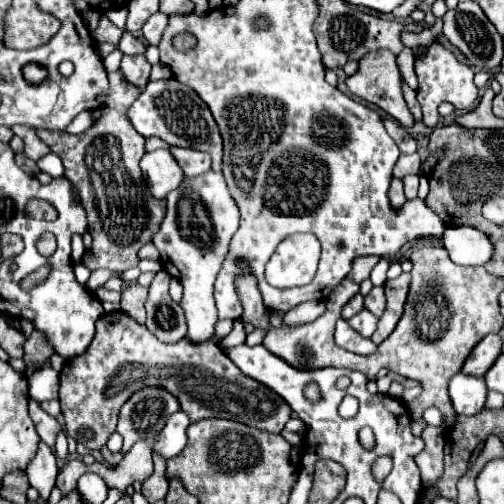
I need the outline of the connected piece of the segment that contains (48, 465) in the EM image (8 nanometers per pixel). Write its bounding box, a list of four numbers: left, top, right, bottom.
[26,442,58,500]

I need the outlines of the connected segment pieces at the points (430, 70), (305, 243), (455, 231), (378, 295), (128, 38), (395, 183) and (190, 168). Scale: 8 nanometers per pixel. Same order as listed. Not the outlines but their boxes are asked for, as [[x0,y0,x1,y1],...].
[[415,42,478,127],[266,234,320,288],[442,226,494,266],[364,288,386,318],[118,32,146,56],[390,178,406,208],[170,148,210,178]]

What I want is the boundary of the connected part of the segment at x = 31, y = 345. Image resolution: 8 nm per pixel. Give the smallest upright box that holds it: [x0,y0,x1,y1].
[24,330,54,366]

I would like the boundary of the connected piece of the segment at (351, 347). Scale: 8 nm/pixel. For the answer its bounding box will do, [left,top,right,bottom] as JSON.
[336,320,376,354]

